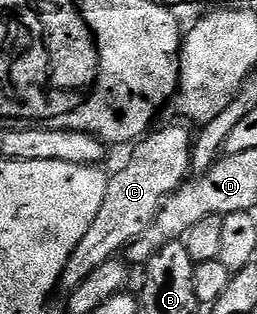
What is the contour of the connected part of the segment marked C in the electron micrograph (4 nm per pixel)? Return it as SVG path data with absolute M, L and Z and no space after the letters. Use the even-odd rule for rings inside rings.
M182 127L151 130L145 138L133 144L132 150L134 152L131 153L130 160L115 175L111 174L107 178L104 205L100 205L96 219L92 221L92 225L88 225L84 237L80 237L80 243L76 245L72 257L68 257L60 280L67 292L75 291L80 281L84 281L88 273L92 273L92 269L100 269L100 265L115 258L134 240L139 239L158 214L158 208L162 206L166 196L191 174L192 135Z

